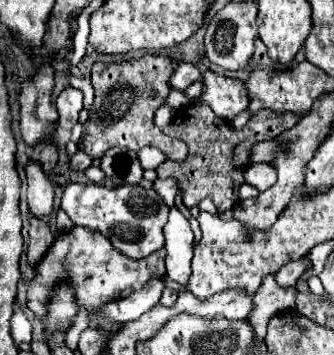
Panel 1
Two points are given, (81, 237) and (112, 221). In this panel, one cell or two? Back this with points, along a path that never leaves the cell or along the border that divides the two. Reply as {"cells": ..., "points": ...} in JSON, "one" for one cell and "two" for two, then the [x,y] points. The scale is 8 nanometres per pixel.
{"cells":"two","points":[[76,225],[92,228],[92,231],[98,231],[100,235],[106,236],[111,241],[116,251],[122,252],[125,256],[129,257]]}

